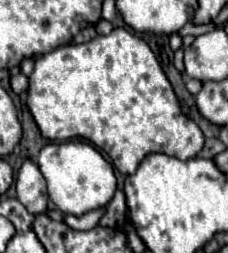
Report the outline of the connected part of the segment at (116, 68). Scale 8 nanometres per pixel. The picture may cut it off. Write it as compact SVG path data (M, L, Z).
M124 28L78 46L60 46L36 60L26 100L48 140L86 138L104 150L118 172L130 176L154 152L192 160L204 146L202 130L180 108L172 84L150 46Z

